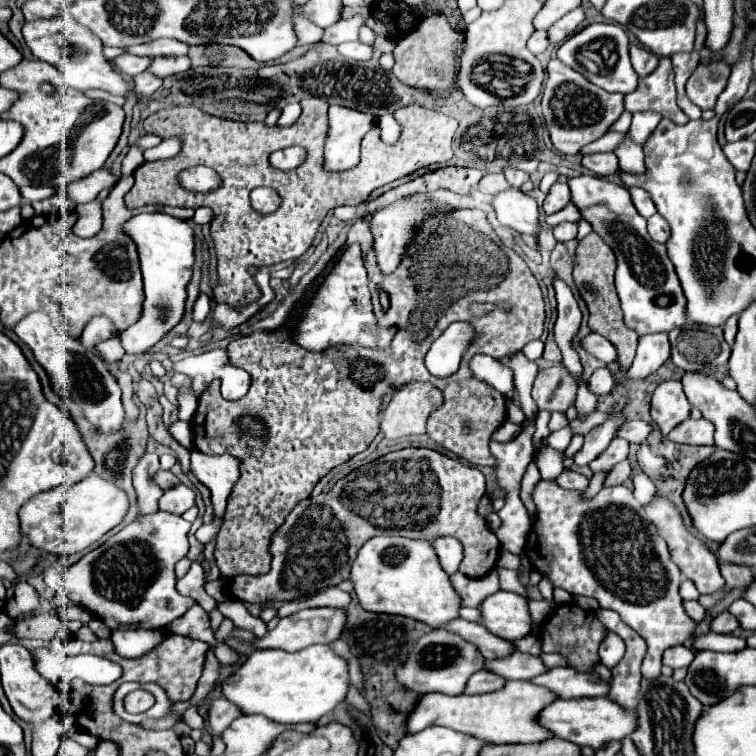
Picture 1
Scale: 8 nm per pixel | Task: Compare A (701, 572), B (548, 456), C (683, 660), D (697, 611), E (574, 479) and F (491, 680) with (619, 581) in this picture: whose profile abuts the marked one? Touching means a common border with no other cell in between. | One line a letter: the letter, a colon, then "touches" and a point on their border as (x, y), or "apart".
A: touches (666, 543)
B: touches (548, 479)
C: touches (668, 648)
D: touches (687, 612)
E: touches (567, 488)
F: apart

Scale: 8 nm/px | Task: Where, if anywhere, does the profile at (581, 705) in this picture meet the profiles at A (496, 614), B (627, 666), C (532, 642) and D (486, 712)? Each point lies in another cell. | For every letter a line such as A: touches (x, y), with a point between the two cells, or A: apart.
A: apart
B: touches (619, 704)
C: apart
D: touches (539, 712)

